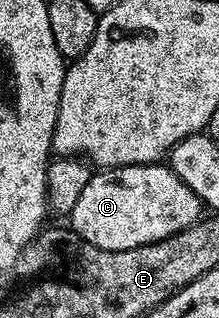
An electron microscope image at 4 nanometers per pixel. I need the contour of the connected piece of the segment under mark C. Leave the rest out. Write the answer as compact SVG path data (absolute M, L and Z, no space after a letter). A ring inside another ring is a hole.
M163 162L143 163L109 167L92 174L74 205L70 227L90 245L98 245L98 249L121 251L162 241L194 225L201 215L199 197L172 172L171 167Z

